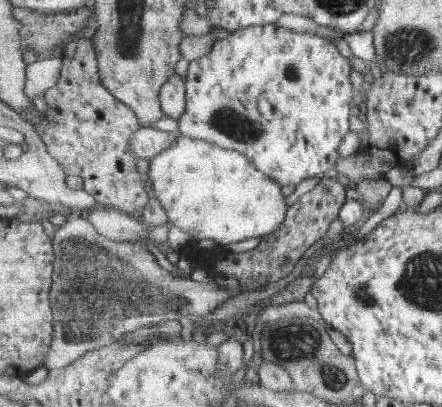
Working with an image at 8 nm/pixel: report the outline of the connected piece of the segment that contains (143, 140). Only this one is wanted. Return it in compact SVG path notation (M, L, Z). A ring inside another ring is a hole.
M144 126L135 134L132 146L140 158L151 161L156 155L178 143L178 137L179 132L173 133Z

